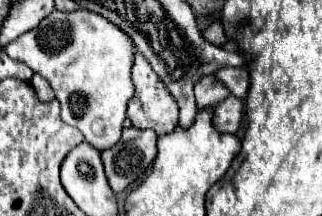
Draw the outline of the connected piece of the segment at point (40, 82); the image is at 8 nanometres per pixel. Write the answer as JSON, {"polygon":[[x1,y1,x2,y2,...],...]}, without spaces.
{"polygon":[[34,75,34,77,32,77,32,87,36,89,36,93,38,93,38,99,44,99,44,101,48,101,48,99,54,99,54,91,52,91,50,83,48,83,44,77,40,77,40,75]]}

